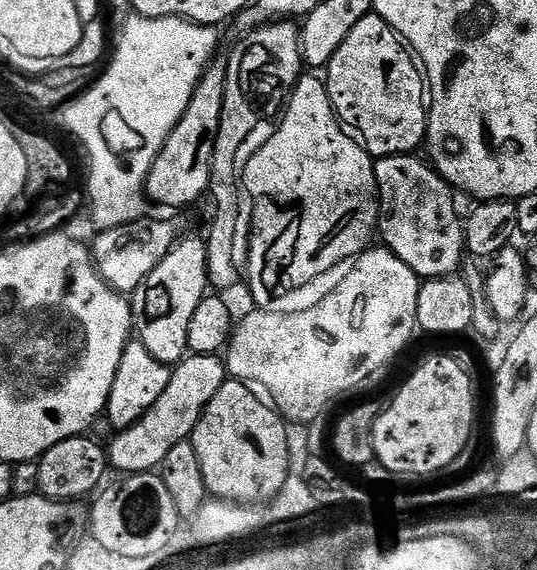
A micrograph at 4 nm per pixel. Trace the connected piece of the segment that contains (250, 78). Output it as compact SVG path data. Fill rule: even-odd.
M278 21L275 23L267 23L264 27L257 27L251 33L251 37L241 37L237 44L233 47L233 52L227 55L227 77L225 78L225 92L223 93L223 109L221 110L221 120L219 121L219 131L215 137L215 145L213 146L213 159L209 162L209 189L208 194L213 195L213 207L217 212L213 215L213 220L209 223L209 235L204 236L205 252L207 253L207 273L209 274L209 282L214 288L217 287L233 287L237 283L237 271L239 275L239 259L237 263L237 195L239 196L239 168L250 159L253 154L273 135L273 129L278 122L279 116L282 114L283 108L287 102L287 96L292 92L293 86L297 84L297 80L302 78L303 64L301 61L301 45L299 39L299 27L293 21Z

